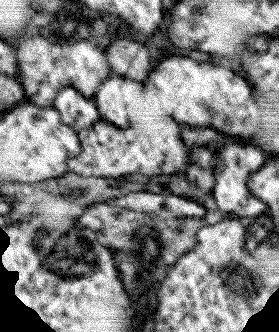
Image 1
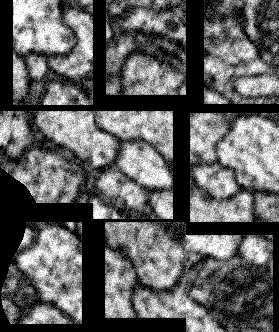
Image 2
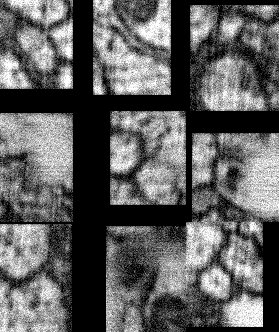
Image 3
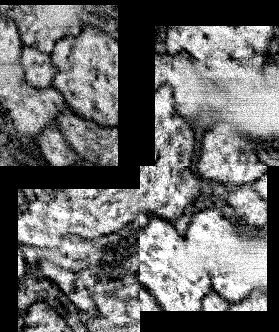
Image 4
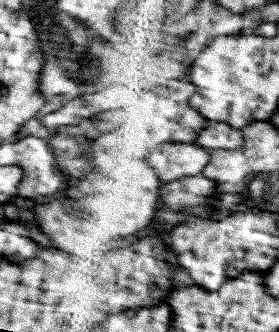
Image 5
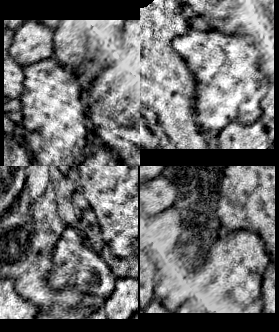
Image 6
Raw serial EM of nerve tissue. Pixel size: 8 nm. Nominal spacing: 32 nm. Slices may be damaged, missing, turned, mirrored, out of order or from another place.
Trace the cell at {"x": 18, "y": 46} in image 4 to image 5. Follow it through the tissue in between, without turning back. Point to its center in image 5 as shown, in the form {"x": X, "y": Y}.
{"x": 173, "y": 160}

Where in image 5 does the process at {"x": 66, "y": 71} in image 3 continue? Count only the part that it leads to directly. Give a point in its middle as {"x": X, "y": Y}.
{"x": 266, "y": 150}

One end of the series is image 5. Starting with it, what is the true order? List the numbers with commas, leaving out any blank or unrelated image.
5, 1, 4, 2, 6, 3

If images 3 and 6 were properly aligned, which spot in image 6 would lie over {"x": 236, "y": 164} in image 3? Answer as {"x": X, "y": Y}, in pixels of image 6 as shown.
{"x": 85, "y": 294}

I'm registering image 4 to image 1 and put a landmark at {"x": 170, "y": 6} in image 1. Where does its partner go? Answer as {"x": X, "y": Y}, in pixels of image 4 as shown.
{"x": 182, "y": 221}

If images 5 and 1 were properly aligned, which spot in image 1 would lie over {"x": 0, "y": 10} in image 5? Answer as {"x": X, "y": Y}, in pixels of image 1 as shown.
{"x": 175, "y": 329}

